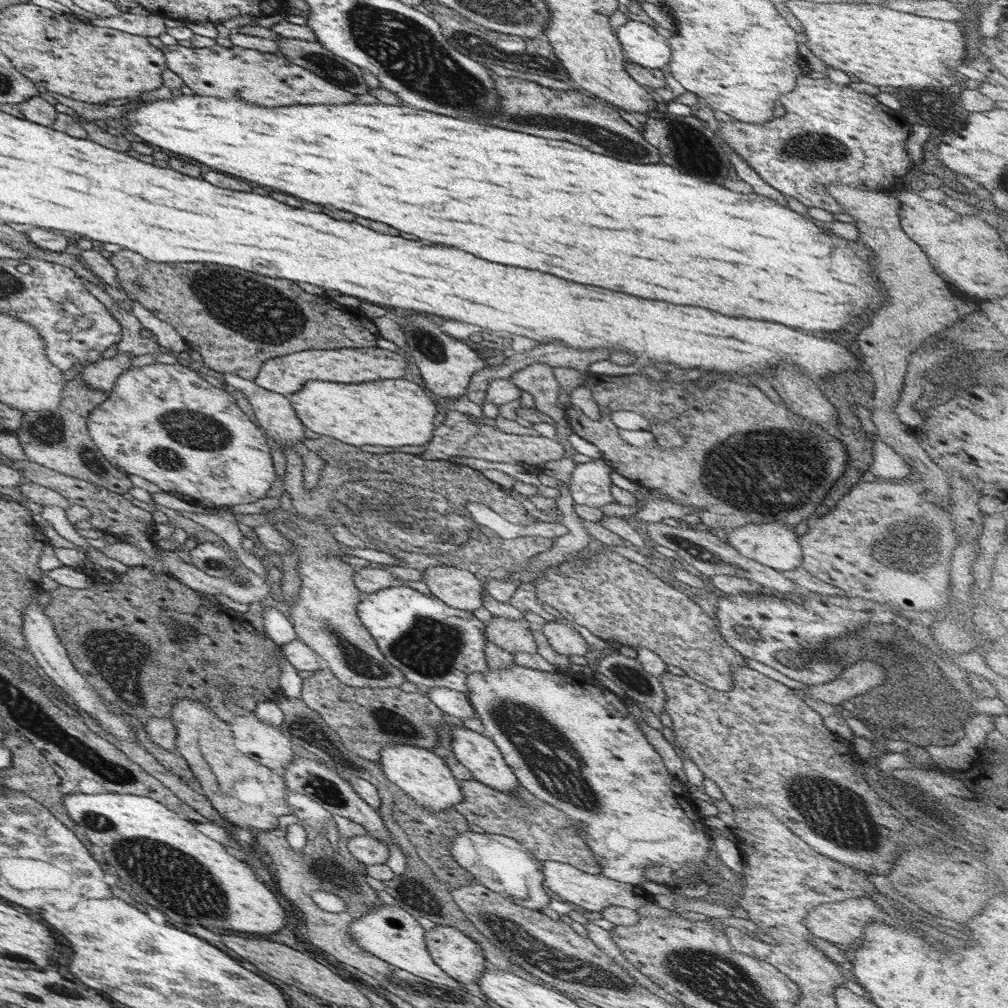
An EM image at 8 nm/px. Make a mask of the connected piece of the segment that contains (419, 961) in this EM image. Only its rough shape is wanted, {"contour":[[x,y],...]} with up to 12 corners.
{"contour":[[382,902],[350,923],[366,952],[462,990],[426,947],[413,914]]}

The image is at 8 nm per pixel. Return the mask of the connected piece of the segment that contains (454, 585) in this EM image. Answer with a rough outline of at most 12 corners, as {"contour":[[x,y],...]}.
{"contour":[[430,564],[422,581],[452,608],[483,606],[484,585],[459,566]]}

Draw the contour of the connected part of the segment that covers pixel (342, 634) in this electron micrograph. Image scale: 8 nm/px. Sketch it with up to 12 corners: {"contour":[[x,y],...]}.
{"contour":[[323,515],[266,518],[294,545],[297,638],[348,686],[407,678],[360,619],[357,569]]}

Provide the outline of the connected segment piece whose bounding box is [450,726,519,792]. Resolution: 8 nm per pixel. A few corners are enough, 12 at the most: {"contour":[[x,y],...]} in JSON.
{"contour":[[450,732],[455,757],[474,779],[500,792],[516,775],[492,739]]}

